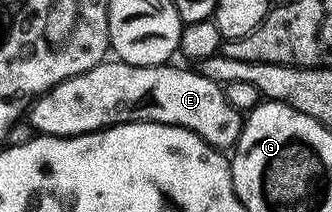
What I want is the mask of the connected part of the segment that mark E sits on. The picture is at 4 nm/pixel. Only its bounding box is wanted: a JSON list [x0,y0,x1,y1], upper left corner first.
[32,60,244,152]

